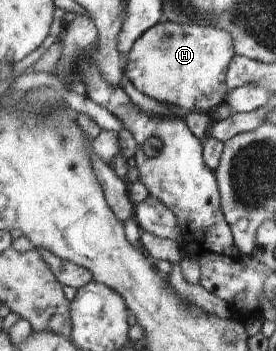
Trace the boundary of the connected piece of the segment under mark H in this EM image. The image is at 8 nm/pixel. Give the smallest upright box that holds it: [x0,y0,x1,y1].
[124,19,236,115]

